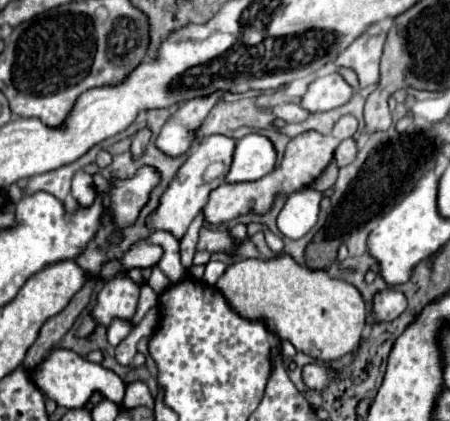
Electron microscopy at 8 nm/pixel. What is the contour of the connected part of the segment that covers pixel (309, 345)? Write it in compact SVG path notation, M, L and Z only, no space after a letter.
M279 255L269 261L241 259L227 267L215 283L227 297L231 307L245 319L265 319L271 333L291 341L297 351L317 361L337 361L361 343L361 333L367 323L367 305L359 289L343 279L331 277L327 271L311 271L297 265L289 255Z

